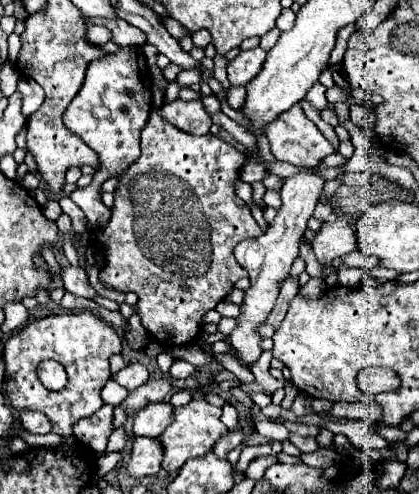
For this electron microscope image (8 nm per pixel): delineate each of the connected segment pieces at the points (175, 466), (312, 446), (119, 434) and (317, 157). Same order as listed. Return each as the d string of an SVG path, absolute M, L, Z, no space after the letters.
M191 400L187 406L173 410L173 422L165 428L165 432L159 436L159 444L163 446L163 462L161 468L167 472L177 472L187 460L205 456L215 442L227 434L225 424L219 420L221 408L211 406L205 400Z
M291 434L291 440L289 442L295 444L301 452L315 452L315 450L319 450L319 444L317 444L315 438L301 438L297 434Z
M117 428L113 430L113 434L109 436L109 444L107 444L107 450L105 454L111 454L111 452L121 452L127 444L127 438L125 438L125 430L123 428Z
M301 106L289 108L273 124L269 124L269 128L267 128L267 140L271 144L271 152L273 152L275 160L289 162L289 164L299 166L299 168L317 168L317 166L321 166L321 162L323 162L325 156L329 156L329 154L335 152L335 146L303 114Z

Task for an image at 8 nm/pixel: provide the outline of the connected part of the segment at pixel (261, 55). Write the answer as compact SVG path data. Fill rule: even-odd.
M253 48L247 52L241 52L233 62L227 66L227 76L231 86L245 86L249 80L253 80L267 58L267 50L263 48Z

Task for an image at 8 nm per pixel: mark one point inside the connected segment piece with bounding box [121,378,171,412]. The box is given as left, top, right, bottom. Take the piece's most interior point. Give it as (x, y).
(154, 391)

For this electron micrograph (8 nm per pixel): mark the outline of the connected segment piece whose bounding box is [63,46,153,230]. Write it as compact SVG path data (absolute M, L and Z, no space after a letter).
M119 48L105 58L91 60L87 66L87 76L83 88L73 98L63 114L65 126L83 138L83 142L93 148L99 156L99 170L95 172L91 184L87 188L77 188L71 194L71 200L85 212L93 230L103 228L111 218L111 208L107 208L101 200L101 184L109 178L125 172L139 158L139 134L147 122L147 104L149 114L153 110L151 96L151 72L145 62L143 48Z

